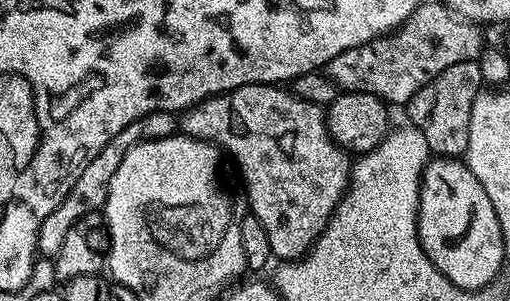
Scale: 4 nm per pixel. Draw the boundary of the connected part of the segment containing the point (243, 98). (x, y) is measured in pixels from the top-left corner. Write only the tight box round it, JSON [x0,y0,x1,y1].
[178,83,350,261]

